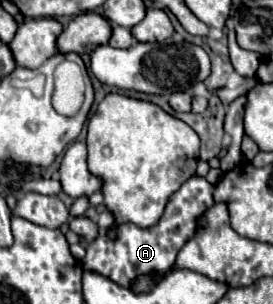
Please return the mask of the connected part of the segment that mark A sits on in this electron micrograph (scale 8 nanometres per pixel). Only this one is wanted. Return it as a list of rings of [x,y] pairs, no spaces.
[[[204,177],[188,179],[168,201],[164,215],[154,227],[142,229],[134,223],[122,223],[116,229],[116,239],[110,239],[104,231],[86,245],[86,257],[82,267],[86,271],[100,273],[122,287],[132,287],[140,275],[150,275],[154,283],[158,283],[168,271],[172,271],[176,263],[176,255],[192,239],[198,231],[198,217],[204,215],[212,205],[214,186],[210,185]]]

